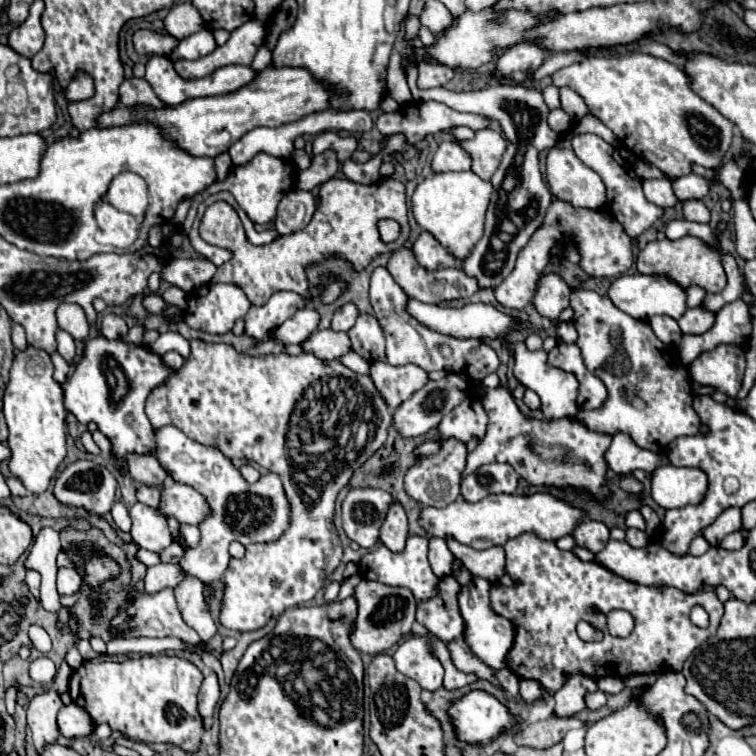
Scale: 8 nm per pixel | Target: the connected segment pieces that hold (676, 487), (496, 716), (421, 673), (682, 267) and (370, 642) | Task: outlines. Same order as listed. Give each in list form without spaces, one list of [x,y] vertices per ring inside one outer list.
[[[666,465],[652,473],[652,497],[664,509],[698,505],[698,501],[704,501],[706,489],[708,477],[702,469]]]
[[[480,689],[468,691],[462,699],[452,701],[450,707],[448,707],[448,717],[452,719],[452,727],[454,727],[454,733],[456,733],[458,741],[464,741],[464,743],[470,743],[470,745],[492,743],[496,737],[510,731],[520,719],[520,717],[512,715],[494,695],[490,695],[486,691],[480,691]]]
[[[412,633],[394,653],[394,663],[400,673],[420,683],[422,689],[436,691],[442,685],[444,669],[432,651],[428,633]]]
[[[686,235],[682,239],[676,239],[676,241],[662,239],[662,241],[648,243],[638,253],[636,267],[644,275],[654,275],[654,273],[656,275],[670,275],[670,279],[676,281],[678,285],[682,285],[684,289],[688,289],[692,285],[700,285],[708,293],[718,293],[726,285],[726,275],[722,275],[724,271],[722,271],[720,251],[704,245],[704,241],[698,241],[696,237],[690,237],[690,235]]]
[[[362,579],[354,591],[354,597],[358,601],[358,619],[352,633],[352,645],[360,653],[378,655],[410,633],[412,623],[416,621],[416,599],[410,589],[388,587],[376,581]]]

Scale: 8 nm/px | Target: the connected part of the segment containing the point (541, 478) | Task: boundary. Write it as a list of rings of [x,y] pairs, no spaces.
[[[504,387],[486,389],[482,393],[482,405],[488,411],[488,431],[480,443],[480,449],[468,454],[466,471],[462,479],[477,471],[480,465],[490,461],[508,463],[514,471],[524,477],[530,485],[546,485],[558,489],[576,489],[590,493],[596,501],[604,501],[610,497],[610,487],[606,483],[608,463],[604,459],[606,449],[612,443],[612,437],[606,433],[594,433],[586,429],[578,419],[554,419],[552,425],[544,425],[544,421],[526,417],[516,401],[510,397],[510,391]]]

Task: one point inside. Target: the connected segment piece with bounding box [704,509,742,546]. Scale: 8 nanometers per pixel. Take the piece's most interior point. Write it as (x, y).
(729, 520)

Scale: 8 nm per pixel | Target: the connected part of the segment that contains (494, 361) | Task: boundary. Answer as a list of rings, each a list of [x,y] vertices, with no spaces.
[[[376,267],[374,273],[372,273],[370,303],[376,311],[376,319],[382,325],[382,331],[384,331],[384,337],[386,337],[386,361],[390,365],[414,363],[428,373],[448,369],[448,371],[464,377],[472,387],[482,385],[482,379],[488,373],[494,373],[498,369],[498,355],[484,341],[478,341],[478,339],[460,341],[460,339],[454,339],[454,337],[448,337],[448,335],[440,335],[436,331],[430,331],[424,325],[420,325],[416,319],[412,319],[406,313],[408,295],[394,281],[394,277],[388,273],[386,267]]]

